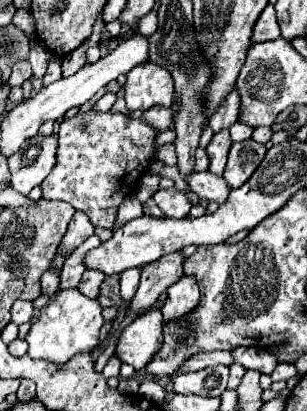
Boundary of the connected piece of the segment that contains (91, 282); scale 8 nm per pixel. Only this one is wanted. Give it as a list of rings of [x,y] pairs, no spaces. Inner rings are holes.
[[[87,269],[87,271],[83,273],[81,283],[79,283],[79,291],[81,291],[83,295],[91,297],[91,299],[97,299],[99,287],[101,287],[103,279],[105,279],[103,273],[99,273],[99,271],[89,271],[89,269]]]

